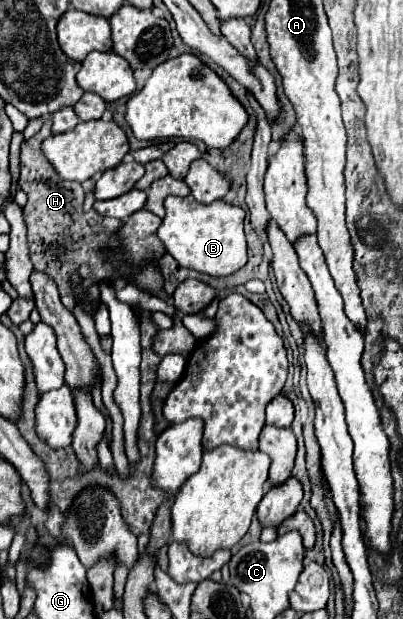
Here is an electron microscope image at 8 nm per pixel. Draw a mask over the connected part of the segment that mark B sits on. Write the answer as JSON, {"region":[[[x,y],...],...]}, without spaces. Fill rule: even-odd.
{"region":[[[191,195],[165,199],[165,217],[157,229],[157,237],[163,241],[165,249],[175,257],[181,267],[195,269],[213,277],[225,277],[235,273],[247,263],[247,243],[243,233],[245,211],[237,205],[225,201],[213,201],[209,205],[199,205]]]}

